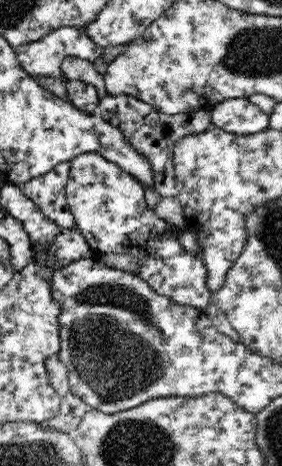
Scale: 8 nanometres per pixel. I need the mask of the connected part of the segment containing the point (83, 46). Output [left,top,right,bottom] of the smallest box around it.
[16,26,103,78]

